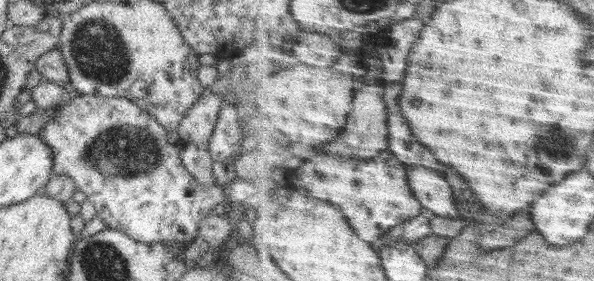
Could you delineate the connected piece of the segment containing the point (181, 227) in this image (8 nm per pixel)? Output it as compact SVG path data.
M73 94L66 104L60 106L56 118L52 118L50 122L46 122L44 128L38 132L38 135L52 147L52 153L54 153L52 174L72 177L76 181L77 190L81 190L86 195L88 202L91 202L96 208L95 217L102 221L106 227L112 230L119 230L130 236L130 238L136 239L138 242L174 243L179 240L190 243L198 236L200 222L204 221L208 216L213 215L216 204L224 204L229 207L237 204L235 199L228 193L229 187L219 185L216 181L208 183L208 185L202 185L196 177L192 177L192 174L188 172L188 169L182 163L182 159L180 158L181 152L178 150L178 146L168 142L168 131L148 111L124 97L97 97L94 95Z

